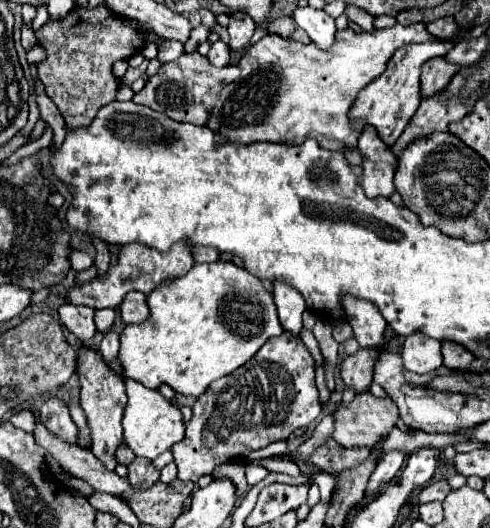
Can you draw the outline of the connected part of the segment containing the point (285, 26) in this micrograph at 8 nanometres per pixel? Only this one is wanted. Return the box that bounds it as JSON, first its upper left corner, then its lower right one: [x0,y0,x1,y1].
[268,17,310,41]

